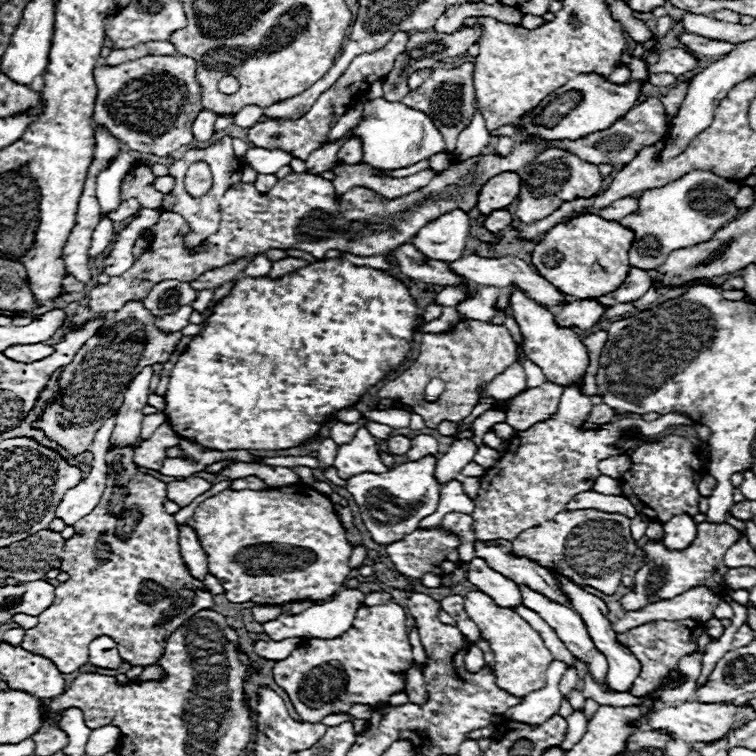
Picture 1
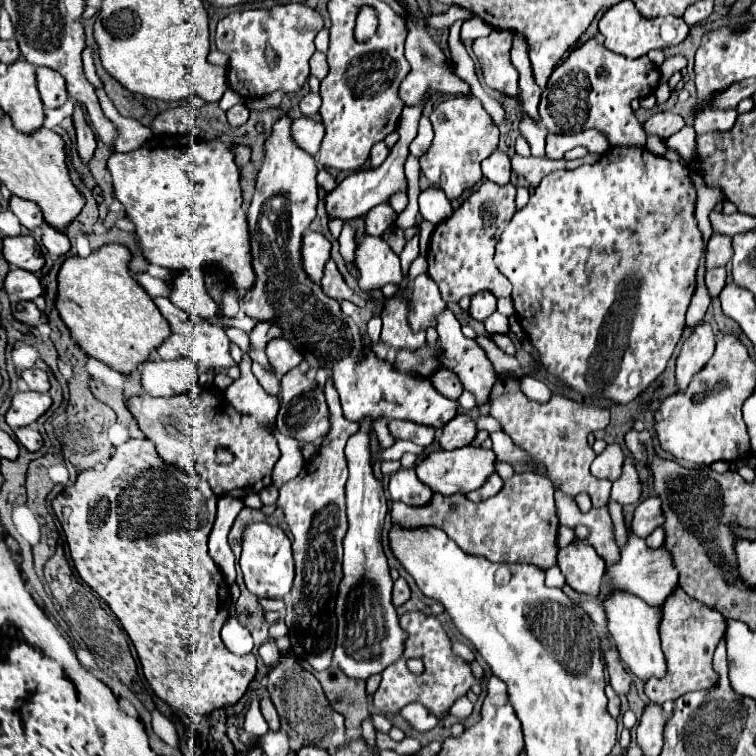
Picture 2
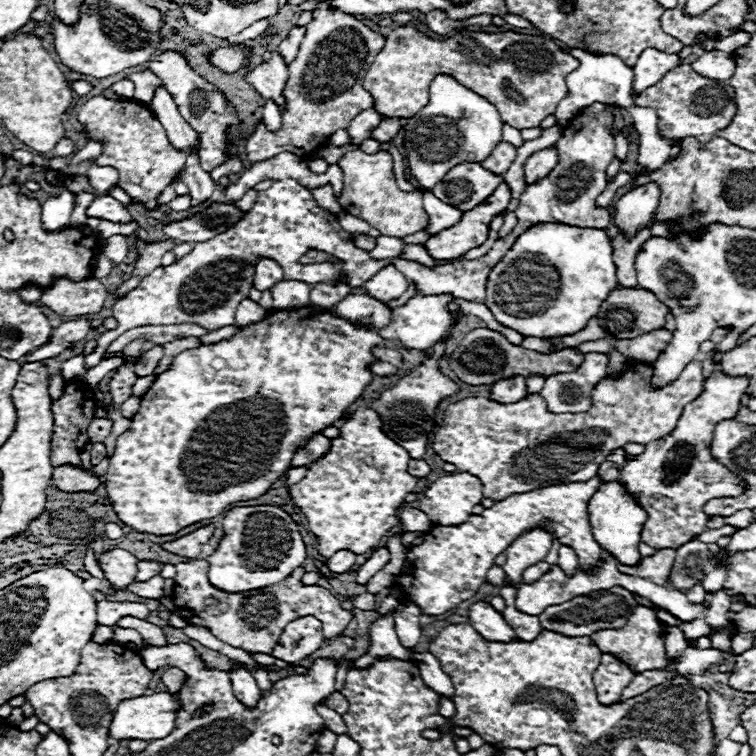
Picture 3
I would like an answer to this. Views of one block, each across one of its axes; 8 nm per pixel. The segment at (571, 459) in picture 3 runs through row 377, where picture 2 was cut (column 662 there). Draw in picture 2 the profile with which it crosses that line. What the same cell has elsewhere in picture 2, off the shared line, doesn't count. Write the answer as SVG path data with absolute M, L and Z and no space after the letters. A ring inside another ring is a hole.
M676 588L676 592L664 602L662 606L662 622L660 622L660 638L662 638L662 652L666 656L668 674L658 680L652 678L646 682L646 696L654 704L662 704L666 700L676 700L678 696L712 688L718 680L718 676L712 670L712 654L716 644L722 640L726 630L726 620L720 612L692 600L686 592Z

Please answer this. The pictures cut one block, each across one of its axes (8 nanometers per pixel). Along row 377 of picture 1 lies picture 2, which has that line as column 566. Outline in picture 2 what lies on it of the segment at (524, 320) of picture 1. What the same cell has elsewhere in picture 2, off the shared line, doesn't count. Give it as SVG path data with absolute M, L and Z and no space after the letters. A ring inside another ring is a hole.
M574 538L568 546L560 548L558 568L570 588L592 598L598 596L606 564L604 558L598 556L598 552L586 540Z

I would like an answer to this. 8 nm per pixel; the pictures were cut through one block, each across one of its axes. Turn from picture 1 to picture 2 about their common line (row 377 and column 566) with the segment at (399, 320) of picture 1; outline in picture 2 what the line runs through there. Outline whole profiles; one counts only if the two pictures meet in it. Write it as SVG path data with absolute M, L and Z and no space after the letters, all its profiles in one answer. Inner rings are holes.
M608 148L596 164L584 164L576 170L558 170L540 182L530 202L514 214L512 222L500 236L494 264L512 284L512 300L520 318L520 326L526 332L530 344L538 350L540 364L548 374L556 376L560 382L586 398L606 398L618 406L626 406L664 372L666 362L670 360L674 346L678 344L684 330L684 316L696 288L696 268L702 256L702 234L694 218L694 204L694 184L684 174L684 168L678 162L668 162L662 156L654 156L646 148ZM622 314L626 314L628 320L616 322L616 318Z

